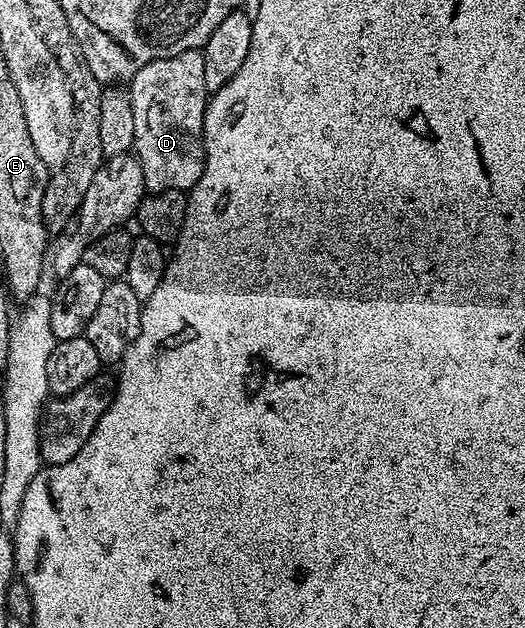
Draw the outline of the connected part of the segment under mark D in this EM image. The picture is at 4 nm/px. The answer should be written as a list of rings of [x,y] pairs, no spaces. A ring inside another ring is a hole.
[[[192,48],[171,58],[147,62],[128,81],[131,111],[135,113],[132,151],[143,170],[146,193],[179,190],[188,193],[203,178],[205,169],[205,105],[203,82],[204,51]]]

